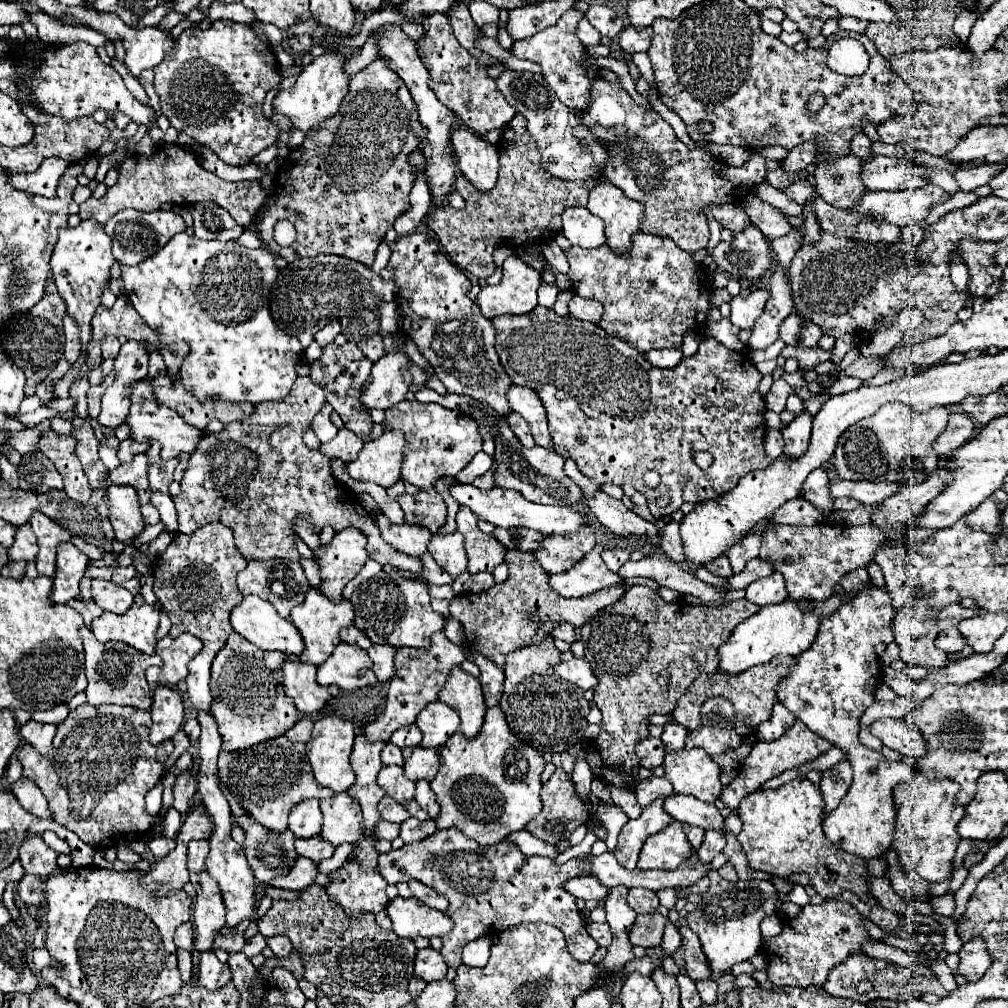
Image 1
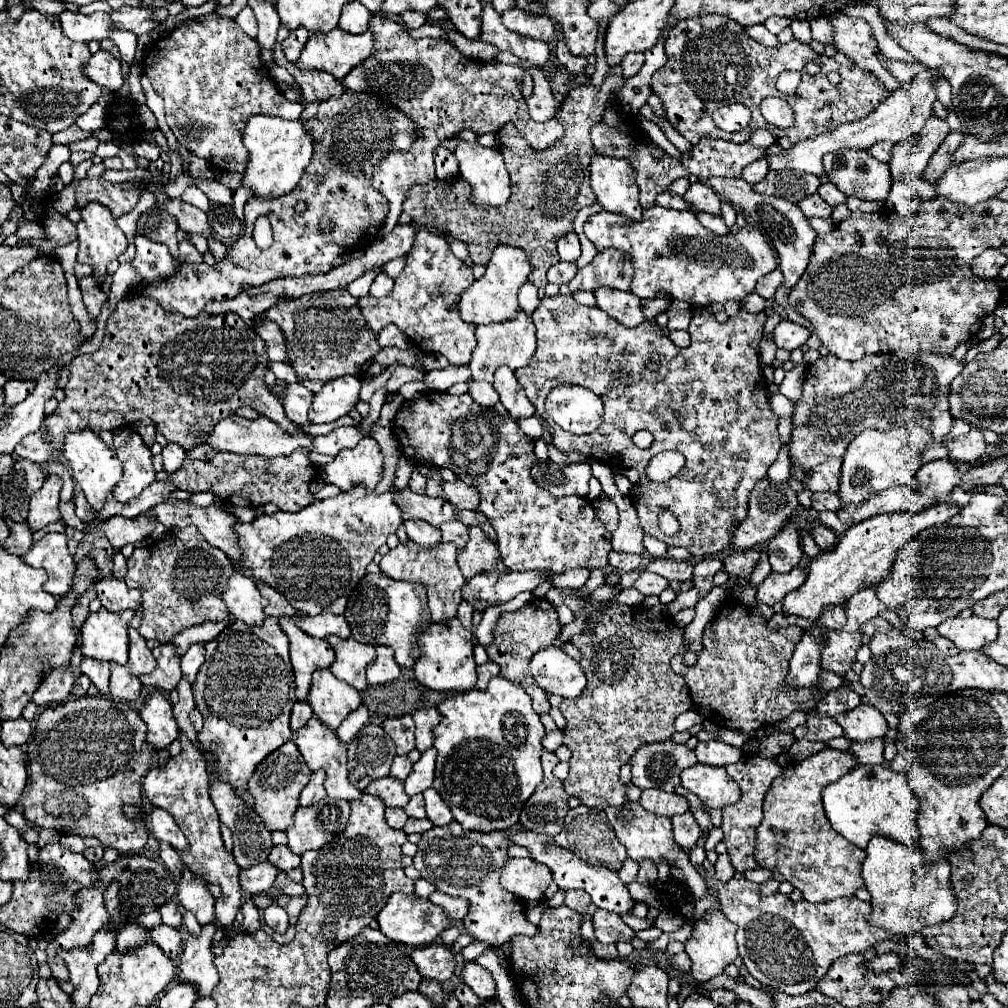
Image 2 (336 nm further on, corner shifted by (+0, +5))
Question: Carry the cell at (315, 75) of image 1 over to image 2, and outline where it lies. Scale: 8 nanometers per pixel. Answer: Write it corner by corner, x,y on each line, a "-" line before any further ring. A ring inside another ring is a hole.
255,115
249,119
243,133
243,145
249,151
249,165
243,171
241,185
247,187
253,197
263,199
275,199
291,193
313,155
313,139
301,121
287,121
267,115

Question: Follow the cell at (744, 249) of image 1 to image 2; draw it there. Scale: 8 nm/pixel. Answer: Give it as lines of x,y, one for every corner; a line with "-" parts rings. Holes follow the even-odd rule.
691,183
687,193
683,195
683,199
693,207
693,213
699,211
707,211
707,213
721,213
721,201
717,197
717,193
705,185
705,183

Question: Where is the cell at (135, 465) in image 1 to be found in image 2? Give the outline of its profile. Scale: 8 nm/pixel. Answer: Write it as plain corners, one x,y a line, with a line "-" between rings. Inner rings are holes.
129,427
113,429
113,445
119,461
123,463
123,477
113,489
119,503
127,503
141,495
141,491
155,481
153,453
141,441
141,435

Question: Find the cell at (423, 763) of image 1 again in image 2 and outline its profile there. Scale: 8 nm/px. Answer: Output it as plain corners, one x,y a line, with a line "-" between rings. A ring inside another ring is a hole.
431,747
413,765
411,775
405,779
405,793
409,797
413,797
417,793
423,793
425,789
429,789
433,785
433,777
435,777
435,757
437,757
437,751
435,751
435,747

